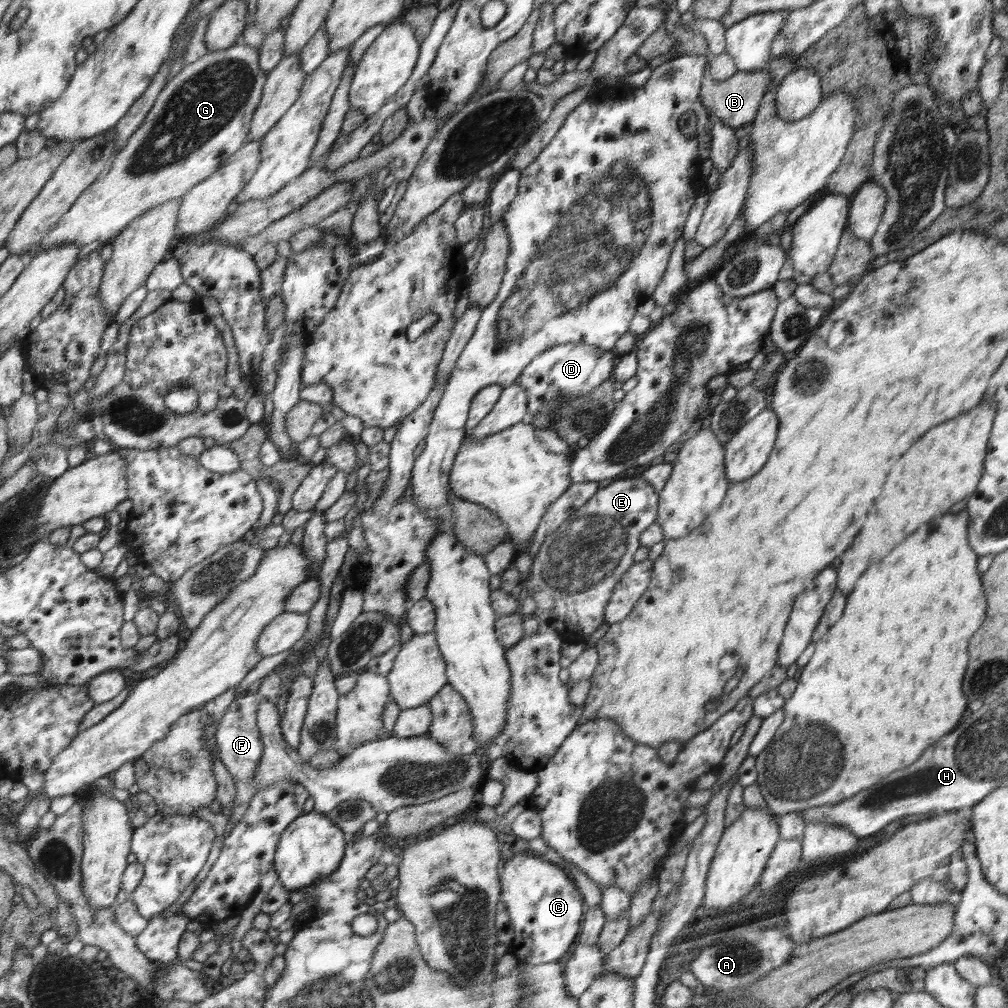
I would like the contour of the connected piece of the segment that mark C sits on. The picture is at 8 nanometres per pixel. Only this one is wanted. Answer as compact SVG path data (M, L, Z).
M517 854L503 866L501 899L506 905L514 929L509 951L518 962L526 964L550 963L568 952L580 928L582 892L568 880L557 865L534 858L536 855Z

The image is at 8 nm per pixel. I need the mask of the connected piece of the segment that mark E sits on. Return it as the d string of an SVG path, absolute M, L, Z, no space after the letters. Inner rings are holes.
M630 478L616 480L608 486L598 489L598 492L588 502L576 509L552 534L548 535L544 544L540 546L538 556L534 558L533 570L524 580L528 595L536 603L536 616L540 623L560 630L560 616L562 626L566 632L582 632L582 640L587 640L600 628L604 622L604 610L611 601L615 586L628 573L634 562L635 553L640 548L642 535L658 521L658 506L660 494L647 480Z

